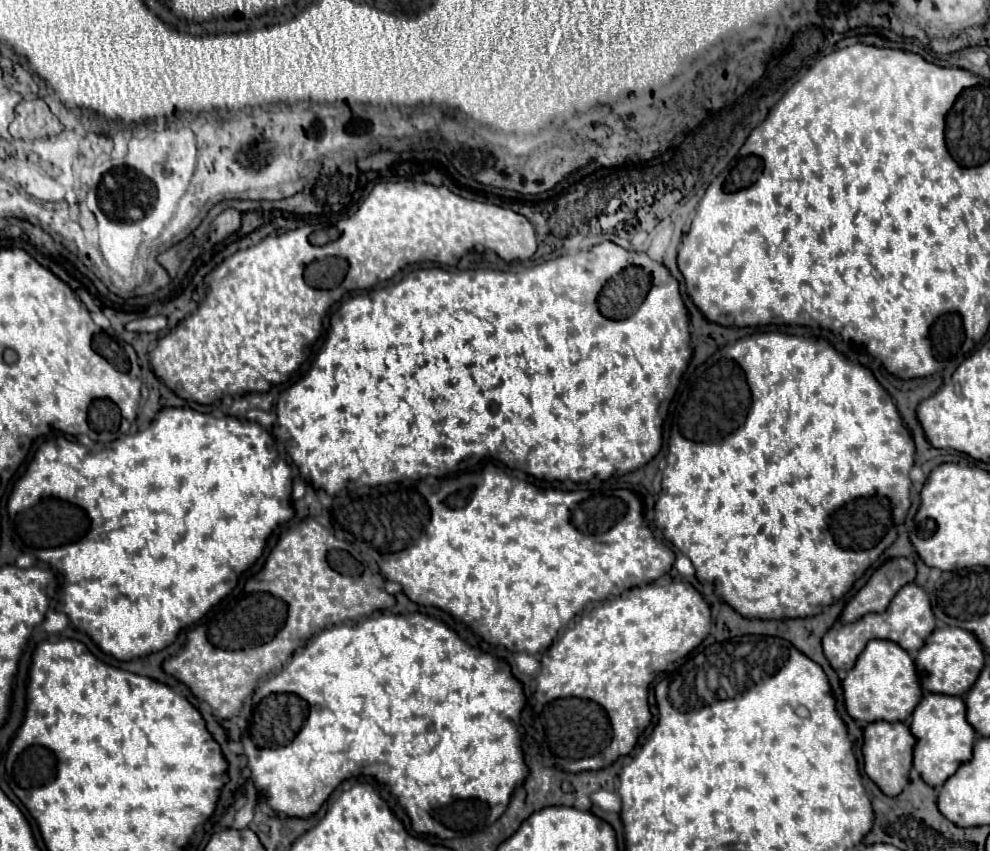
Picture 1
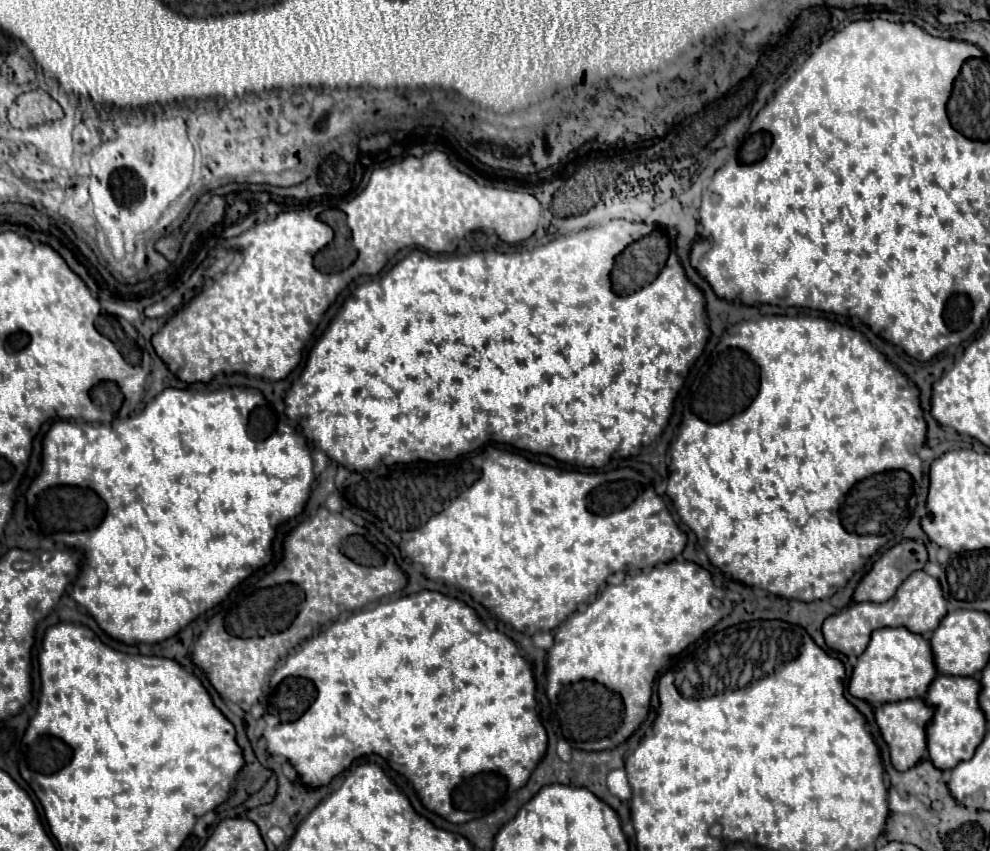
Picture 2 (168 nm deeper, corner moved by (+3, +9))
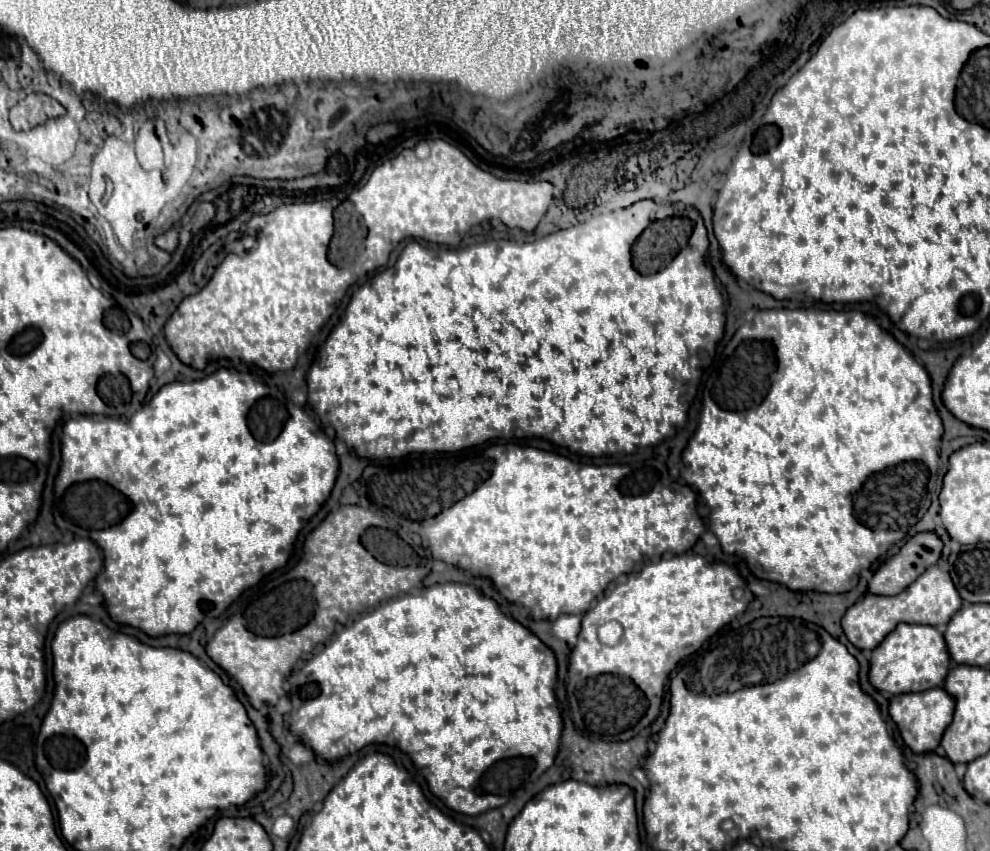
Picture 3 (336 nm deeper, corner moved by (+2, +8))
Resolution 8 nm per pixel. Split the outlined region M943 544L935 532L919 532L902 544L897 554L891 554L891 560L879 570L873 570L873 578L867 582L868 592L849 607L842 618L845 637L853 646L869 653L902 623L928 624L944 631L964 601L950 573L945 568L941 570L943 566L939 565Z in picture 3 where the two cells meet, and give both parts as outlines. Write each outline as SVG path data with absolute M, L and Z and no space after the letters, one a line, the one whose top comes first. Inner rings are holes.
M919 532L905 544L900 546L898 553L891 554L891 560L887 560L879 570L873 570L873 578L868 581L868 591L880 596L895 596L910 586L918 576L921 576L929 566L939 565L939 559L943 551L943 540L935 532Z
M941 565L929 566L921 576L918 576L905 590L895 596L880 596L866 592L853 606L849 607L842 618L842 628L845 637L859 650L869 653L879 646L887 634L893 632L896 626L906 624L928 624L944 631L951 617L961 609L964 601L947 569L941 570Z

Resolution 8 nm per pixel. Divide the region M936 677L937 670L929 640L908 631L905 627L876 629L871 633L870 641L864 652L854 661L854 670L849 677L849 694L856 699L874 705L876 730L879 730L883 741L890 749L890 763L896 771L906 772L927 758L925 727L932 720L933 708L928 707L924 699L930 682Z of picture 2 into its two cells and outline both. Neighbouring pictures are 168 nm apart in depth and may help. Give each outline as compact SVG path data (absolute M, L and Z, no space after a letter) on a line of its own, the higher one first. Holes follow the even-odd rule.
M884 627L871 633L868 646L854 661L848 691L871 705L906 699L925 699L930 682L937 677L930 642L905 627Z
M906 699L874 705L873 711L876 717L876 730L879 730L883 741L890 749L890 763L894 770L906 772L927 758L925 727L932 720L933 708L928 707L923 699Z

